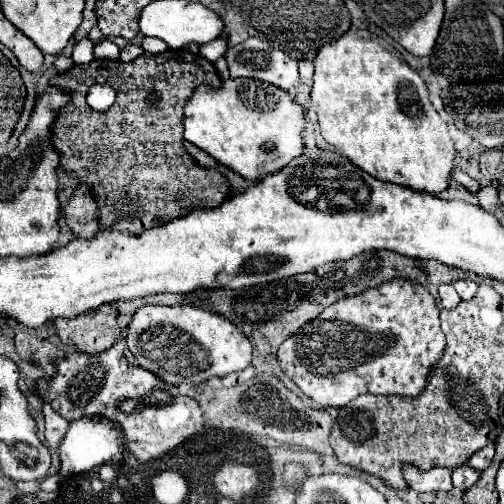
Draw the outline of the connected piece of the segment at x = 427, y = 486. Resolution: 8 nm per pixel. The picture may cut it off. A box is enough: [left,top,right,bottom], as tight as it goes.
[404,468,452,492]

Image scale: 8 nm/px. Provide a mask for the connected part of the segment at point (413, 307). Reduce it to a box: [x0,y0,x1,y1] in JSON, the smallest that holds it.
[278,280,446,408]

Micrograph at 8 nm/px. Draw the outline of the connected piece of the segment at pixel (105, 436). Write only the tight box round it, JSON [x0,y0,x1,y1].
[60,418,124,476]

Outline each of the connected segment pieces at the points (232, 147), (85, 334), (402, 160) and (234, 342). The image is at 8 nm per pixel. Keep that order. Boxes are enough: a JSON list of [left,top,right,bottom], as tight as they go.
[[184,78,306,182],[56,304,122,354],[312,30,456,194],[126,306,252,384]]

